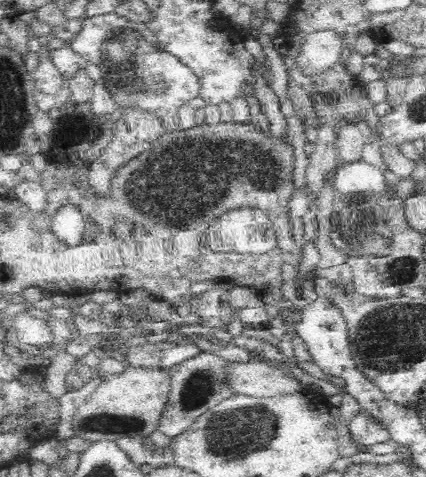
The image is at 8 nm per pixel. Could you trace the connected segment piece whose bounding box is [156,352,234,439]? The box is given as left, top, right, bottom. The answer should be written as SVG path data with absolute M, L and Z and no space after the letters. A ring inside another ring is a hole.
M201 352L192 356L190 360L172 365L167 371L169 374L169 393L164 410L161 412L156 430L168 438L176 438L188 430L197 418L209 408L216 406L221 400L234 395L224 382L225 366L228 364L219 355Z

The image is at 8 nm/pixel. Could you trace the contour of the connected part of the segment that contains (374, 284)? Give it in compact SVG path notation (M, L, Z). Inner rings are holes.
M346 255L346 262L353 272L354 292L372 300L400 297L400 286L384 285L378 278L379 273L368 264L367 257Z

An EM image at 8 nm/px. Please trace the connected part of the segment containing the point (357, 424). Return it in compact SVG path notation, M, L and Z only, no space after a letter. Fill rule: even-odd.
M362 410L349 420L351 439L361 449L390 440L389 432Z

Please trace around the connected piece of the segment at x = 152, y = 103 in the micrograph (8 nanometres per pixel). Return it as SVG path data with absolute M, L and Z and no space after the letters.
M115 13L81 21L82 30L72 40L70 48L86 64L100 67L102 82L110 98L120 108L141 108L157 116L163 123L164 131L170 131L176 112L200 94L202 82L195 70L167 52L142 22L133 22Z

